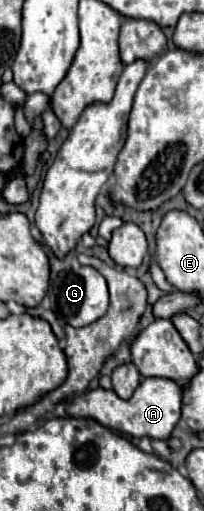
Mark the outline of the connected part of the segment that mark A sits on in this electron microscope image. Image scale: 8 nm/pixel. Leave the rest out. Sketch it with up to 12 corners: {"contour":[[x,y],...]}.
{"contour":[[145,378],[131,400],[97,388],[67,414],[165,440],[181,418],[181,386]]}

